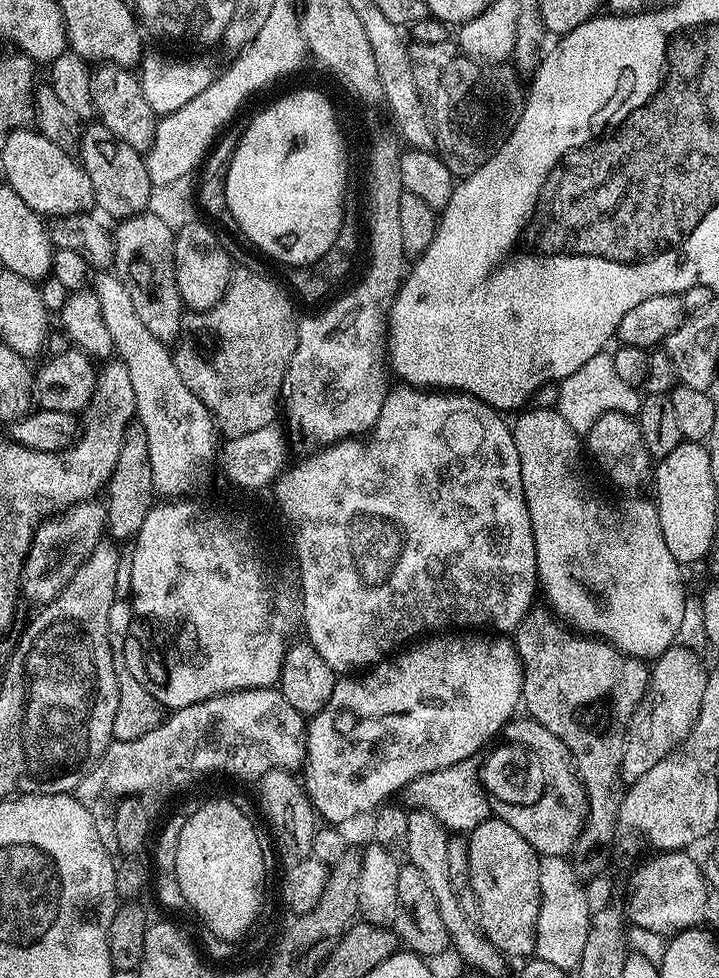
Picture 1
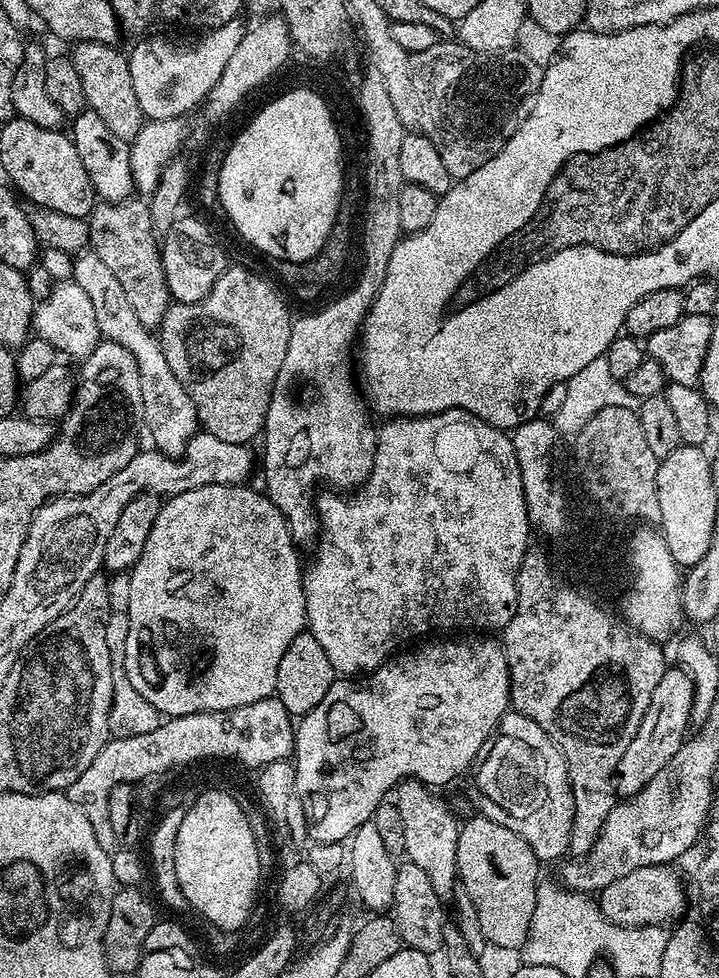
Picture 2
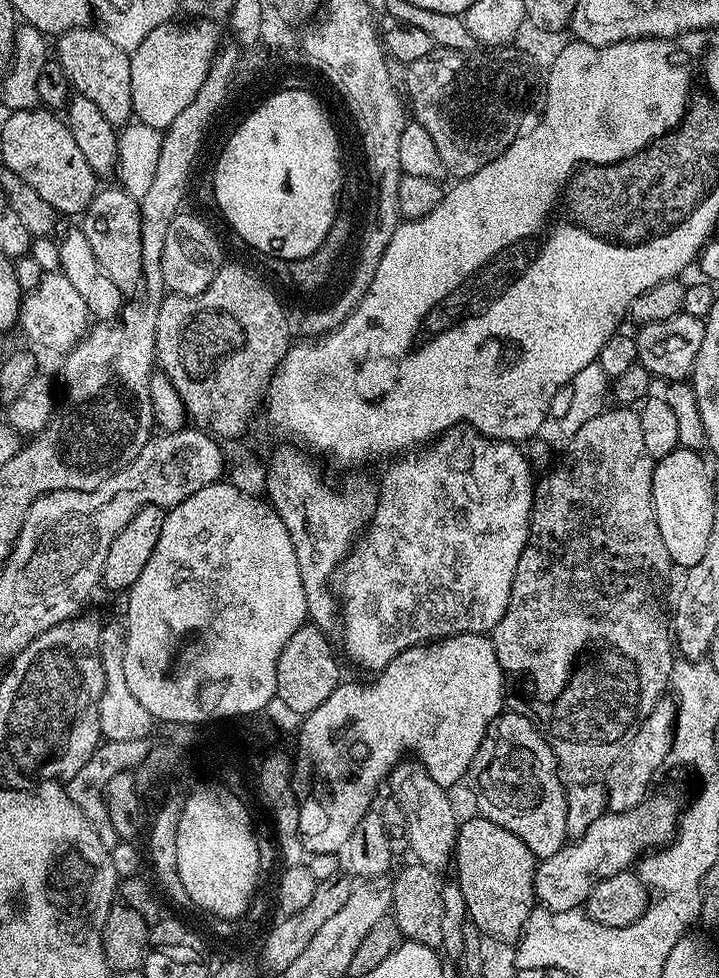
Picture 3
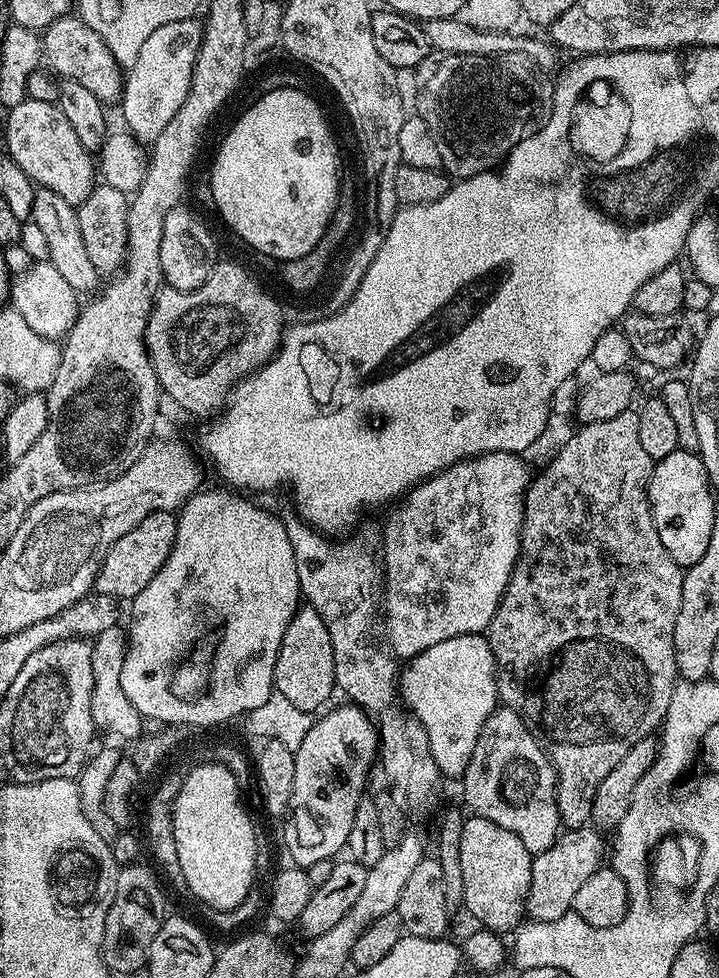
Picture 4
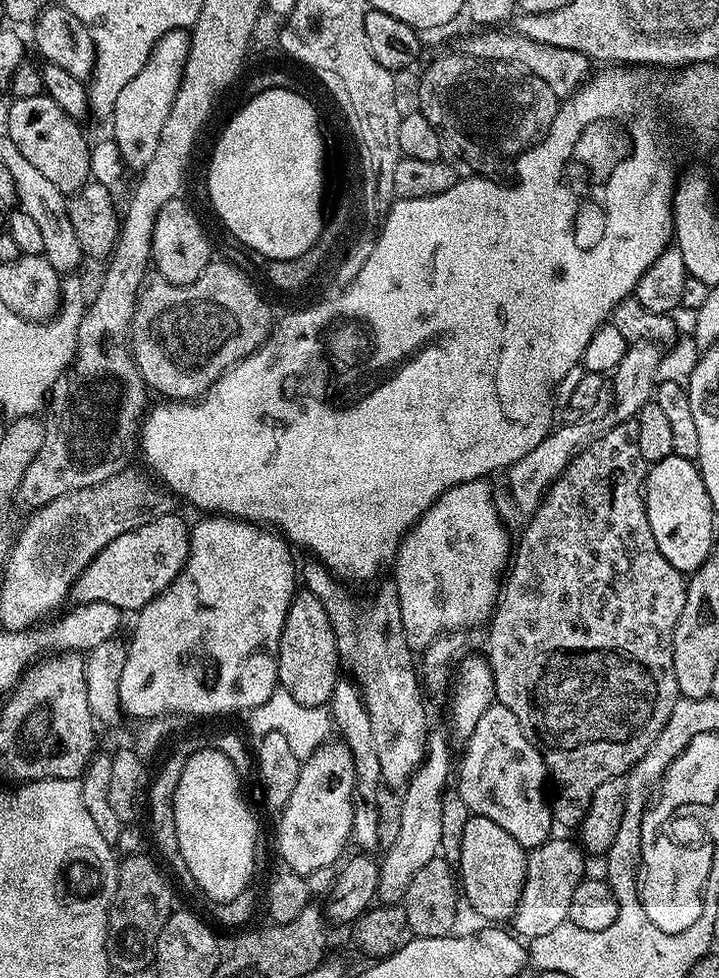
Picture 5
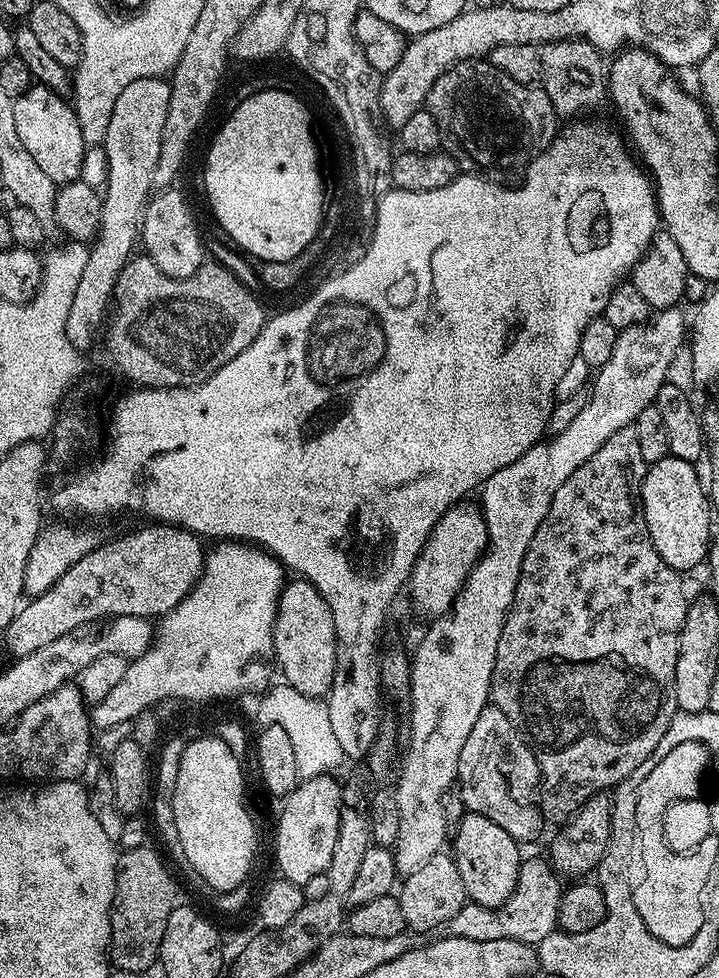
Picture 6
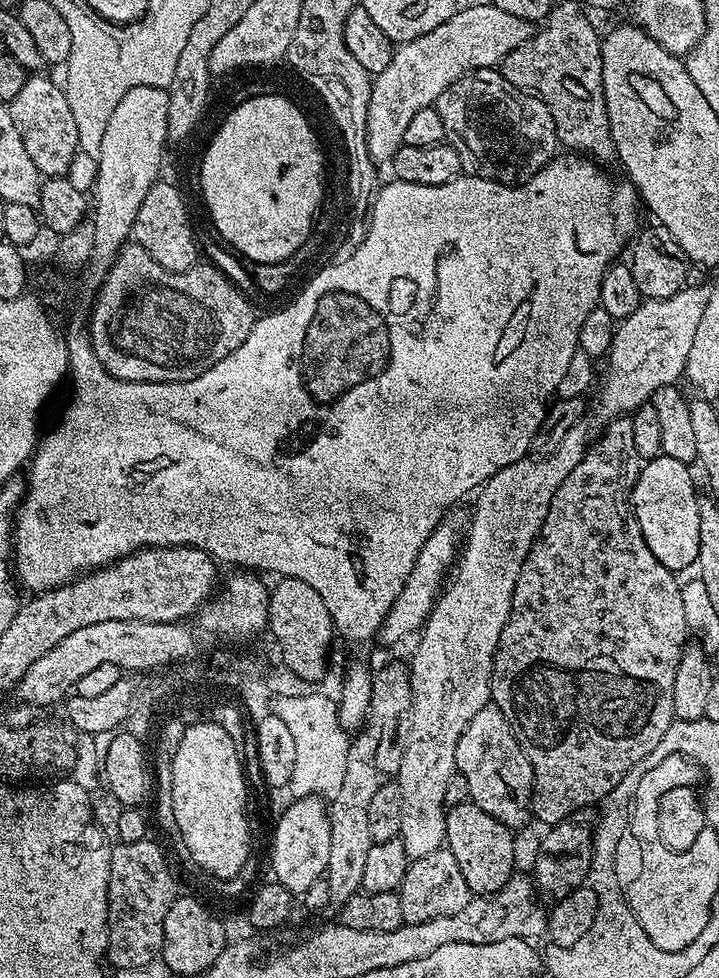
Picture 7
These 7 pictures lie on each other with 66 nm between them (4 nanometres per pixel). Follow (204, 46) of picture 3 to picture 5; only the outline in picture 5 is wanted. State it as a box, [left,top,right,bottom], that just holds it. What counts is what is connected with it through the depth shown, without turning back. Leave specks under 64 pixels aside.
[110,28,189,170]

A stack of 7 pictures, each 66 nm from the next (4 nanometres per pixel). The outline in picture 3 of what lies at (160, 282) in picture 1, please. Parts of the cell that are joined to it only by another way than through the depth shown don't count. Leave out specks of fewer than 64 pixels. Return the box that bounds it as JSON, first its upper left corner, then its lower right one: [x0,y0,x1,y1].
[82,187,144,294]

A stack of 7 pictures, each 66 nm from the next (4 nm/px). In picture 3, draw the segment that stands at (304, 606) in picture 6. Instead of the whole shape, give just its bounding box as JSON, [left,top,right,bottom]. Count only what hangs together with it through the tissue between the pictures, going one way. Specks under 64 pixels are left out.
[276,622,342,718]

